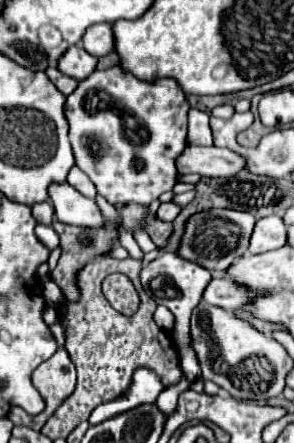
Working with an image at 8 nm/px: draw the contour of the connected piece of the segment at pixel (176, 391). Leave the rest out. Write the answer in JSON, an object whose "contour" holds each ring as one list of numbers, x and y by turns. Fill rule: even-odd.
{"contour":[[183,376,181,384,171,386,169,390,163,390,163,392,159,394,159,398,157,398,157,408,163,412,163,416,165,416,165,418,169,418,169,414,175,410,179,394,181,394,183,390,187,390,187,388,189,388,189,382,187,382,187,380,185,380,185,376]]}

